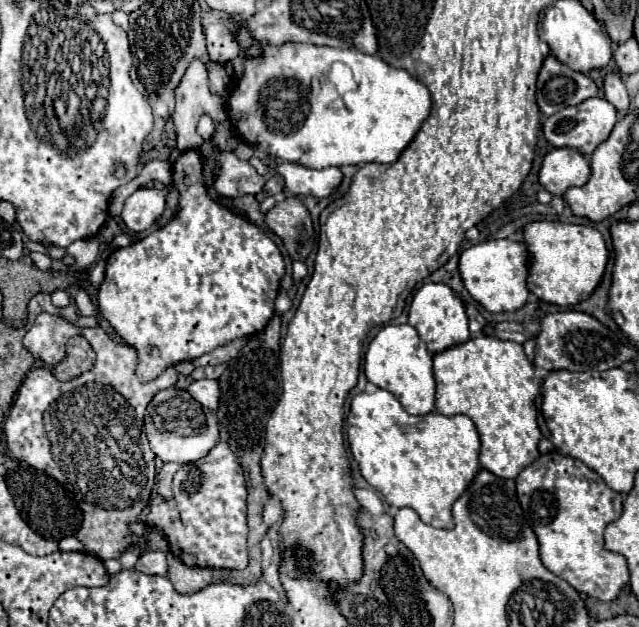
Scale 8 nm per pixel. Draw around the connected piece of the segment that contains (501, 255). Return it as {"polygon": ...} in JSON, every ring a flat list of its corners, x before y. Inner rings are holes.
{"polygon":[[488,240,476,246,470,246,460,254,458,262,460,278,470,292,470,296,482,304,488,312,512,312,526,304,528,288,528,252,522,242,514,240]]}

